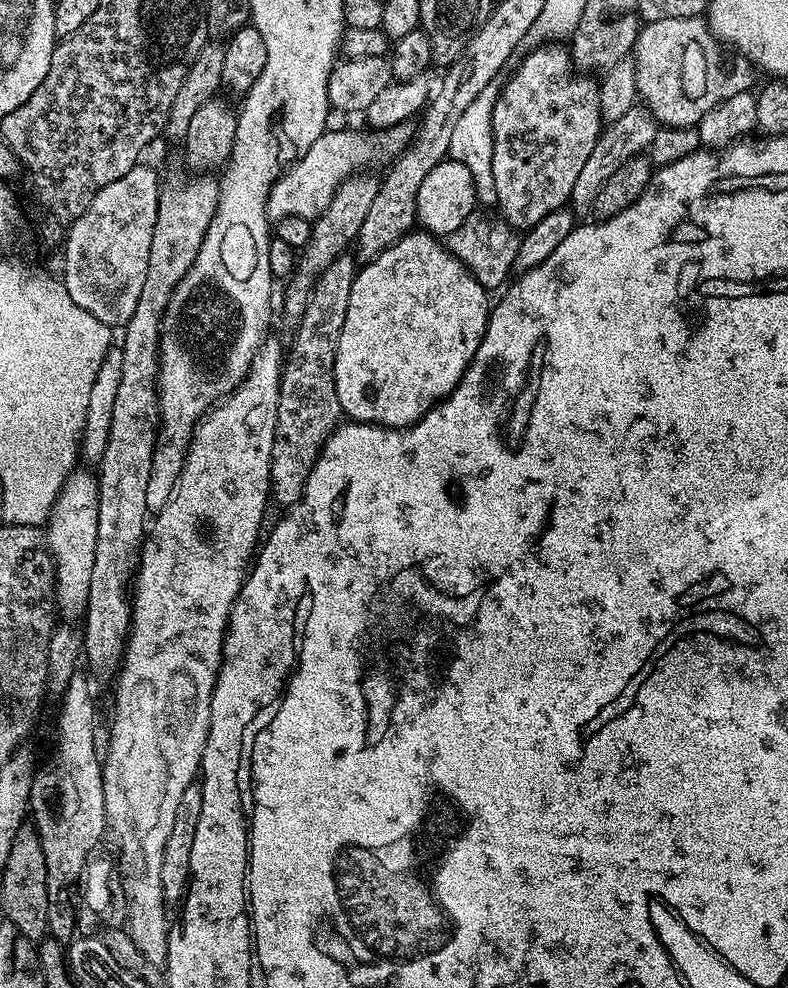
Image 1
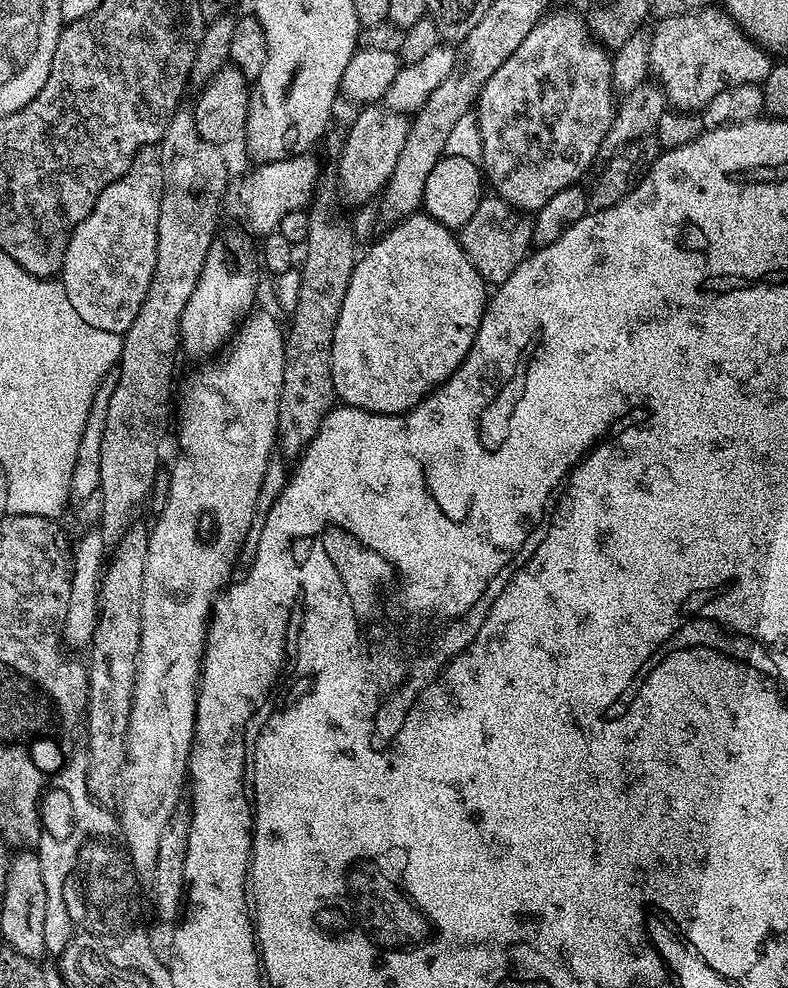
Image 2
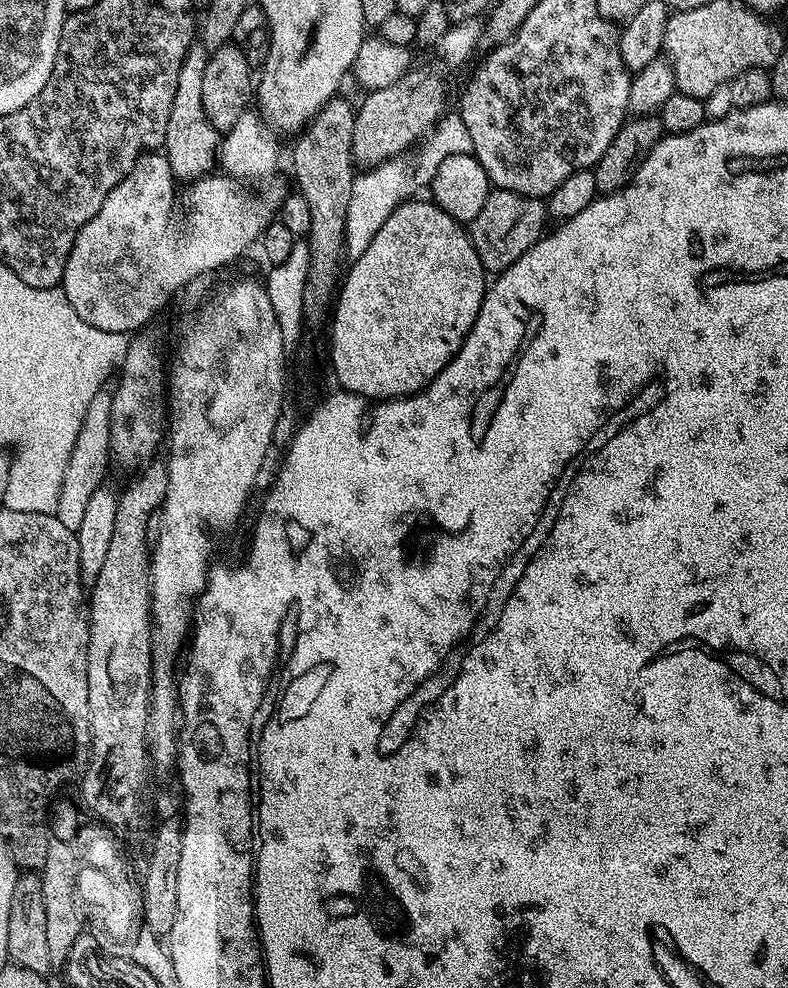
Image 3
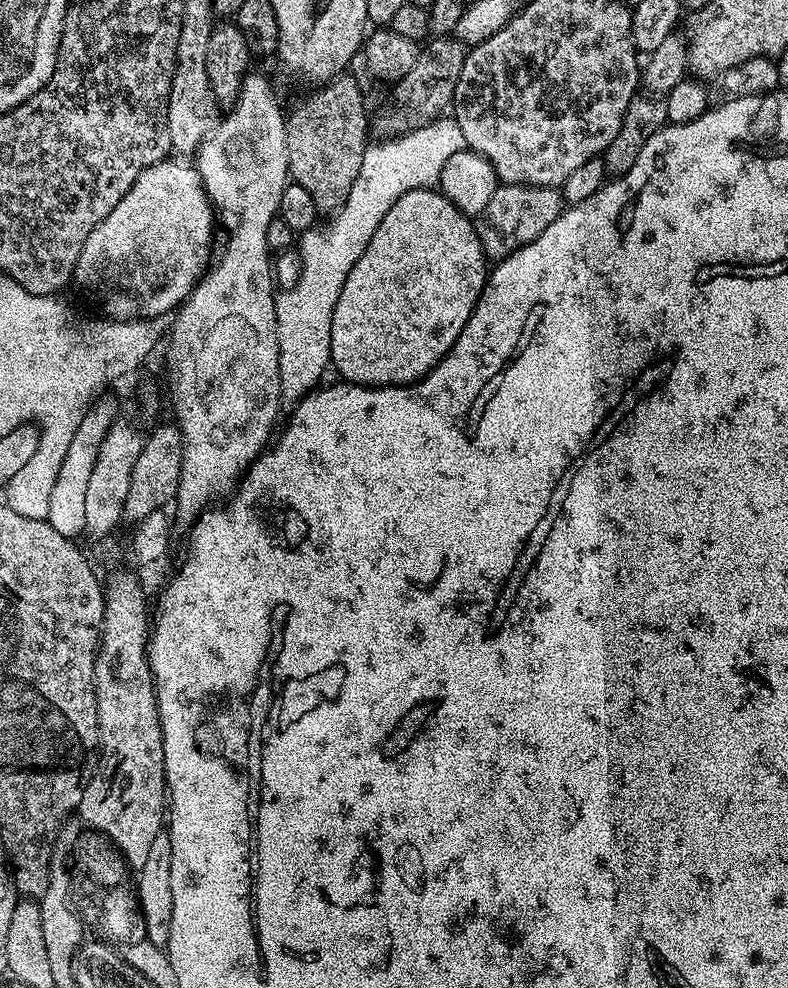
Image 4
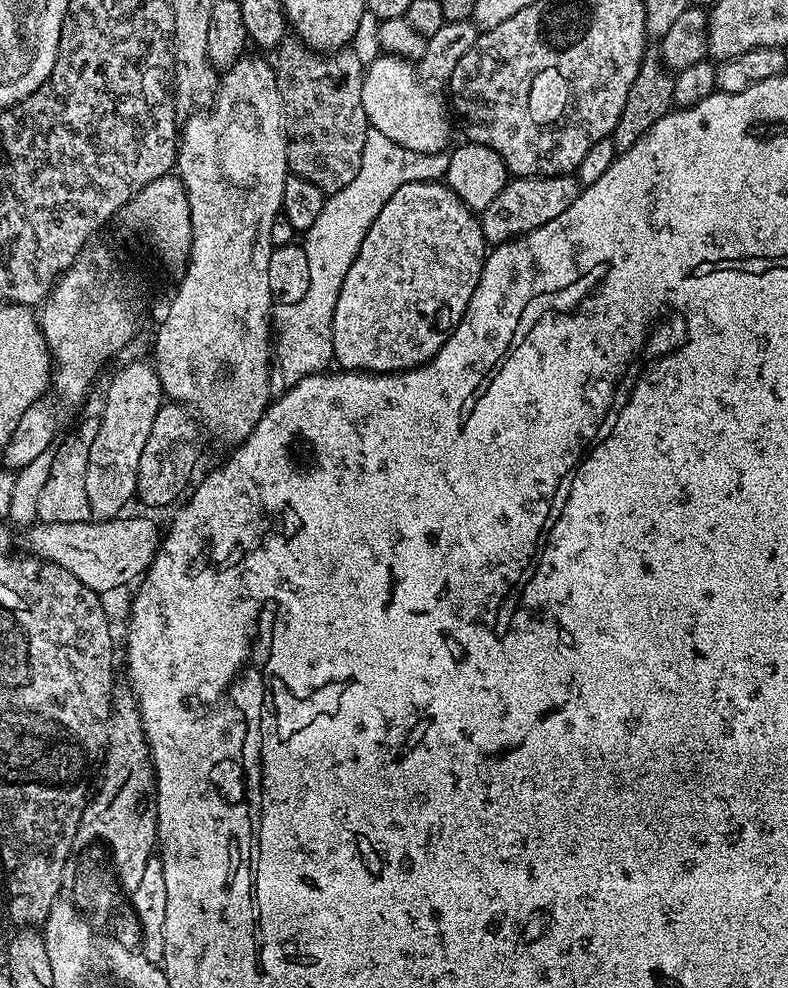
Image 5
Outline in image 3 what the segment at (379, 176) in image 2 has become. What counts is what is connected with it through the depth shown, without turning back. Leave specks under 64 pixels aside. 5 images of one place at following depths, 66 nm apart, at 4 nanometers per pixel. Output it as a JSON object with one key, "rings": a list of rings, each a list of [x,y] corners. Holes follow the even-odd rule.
{"rings":[[[418,68],[409,70],[394,86],[368,92],[365,100],[358,104],[352,159],[361,169],[373,168],[384,160],[407,153],[404,151],[408,147],[411,149],[421,137],[433,131],[435,120],[443,114],[444,103],[448,100],[447,82],[432,68]]]}

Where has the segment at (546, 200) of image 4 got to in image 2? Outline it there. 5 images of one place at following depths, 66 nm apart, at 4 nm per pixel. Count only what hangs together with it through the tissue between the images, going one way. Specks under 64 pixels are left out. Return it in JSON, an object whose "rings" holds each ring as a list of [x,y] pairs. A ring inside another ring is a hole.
{"rings":[[[488,194],[480,199],[478,210],[474,210],[470,222],[459,229],[458,235],[462,250],[466,250],[470,262],[474,262],[485,285],[499,286],[510,278],[510,274],[514,274],[516,267],[533,247],[532,222],[533,217],[529,213],[512,207],[501,196]]]}

